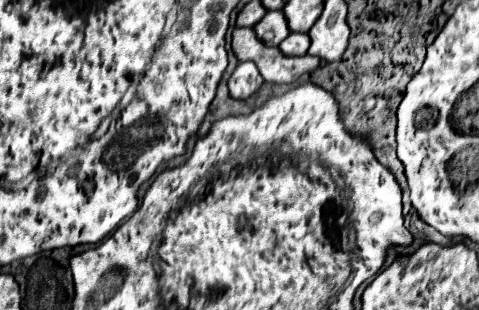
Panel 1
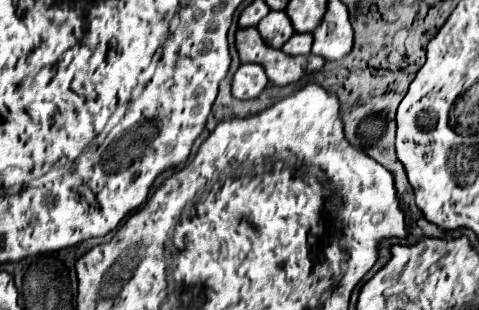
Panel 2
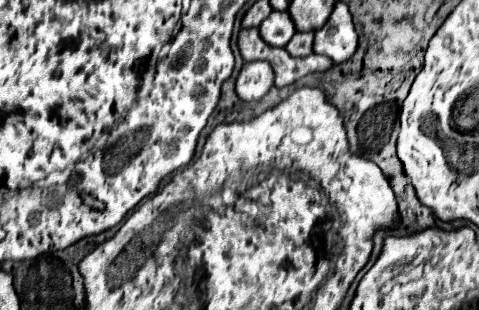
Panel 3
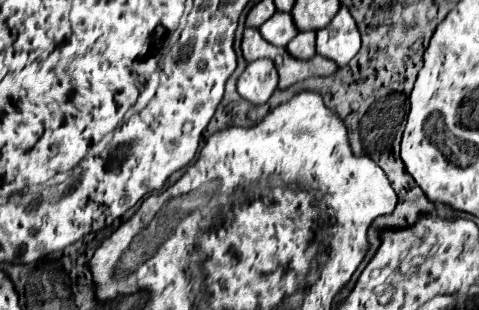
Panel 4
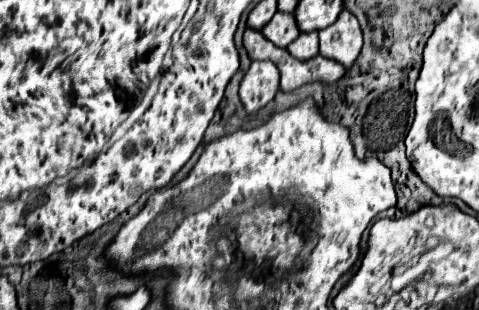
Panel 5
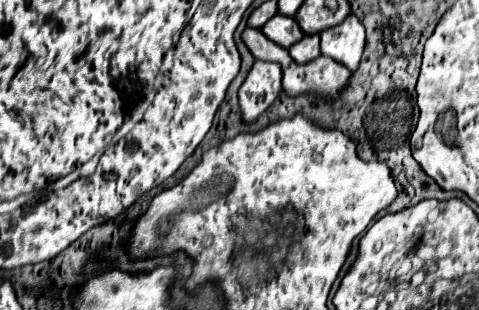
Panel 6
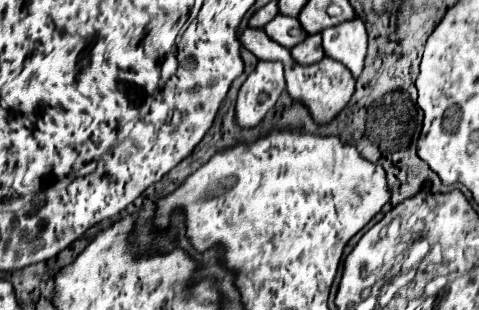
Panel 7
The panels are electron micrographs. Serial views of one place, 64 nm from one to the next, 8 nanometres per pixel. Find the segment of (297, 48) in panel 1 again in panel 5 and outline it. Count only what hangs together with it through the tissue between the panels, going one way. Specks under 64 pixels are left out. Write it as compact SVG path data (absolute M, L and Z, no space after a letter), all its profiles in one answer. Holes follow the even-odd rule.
M310 32L310 34L300 34L296 38L296 42L292 42L288 46L288 52L298 58L298 60L308 60L314 58L318 54L318 32Z

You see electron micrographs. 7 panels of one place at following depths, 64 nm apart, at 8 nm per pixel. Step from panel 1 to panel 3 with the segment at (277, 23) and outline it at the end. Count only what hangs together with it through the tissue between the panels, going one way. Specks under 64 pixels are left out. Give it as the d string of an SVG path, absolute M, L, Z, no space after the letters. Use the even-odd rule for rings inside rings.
M272 12L272 16L260 24L260 36L270 46L286 46L294 34L296 28L288 12Z

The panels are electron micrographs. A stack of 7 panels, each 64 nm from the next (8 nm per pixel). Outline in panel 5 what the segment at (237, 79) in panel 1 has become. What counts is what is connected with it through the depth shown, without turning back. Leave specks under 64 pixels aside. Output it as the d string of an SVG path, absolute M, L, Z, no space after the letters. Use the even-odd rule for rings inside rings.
M252 62L240 82L240 100L248 114L262 110L280 90L280 72L272 62Z

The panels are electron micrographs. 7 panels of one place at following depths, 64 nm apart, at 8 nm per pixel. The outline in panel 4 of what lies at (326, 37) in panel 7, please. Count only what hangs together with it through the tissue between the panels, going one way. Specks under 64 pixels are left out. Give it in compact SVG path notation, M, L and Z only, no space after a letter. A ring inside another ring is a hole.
M342 6L334 20L316 34L316 52L334 60L338 66L346 66L360 50L360 32L346 6Z

